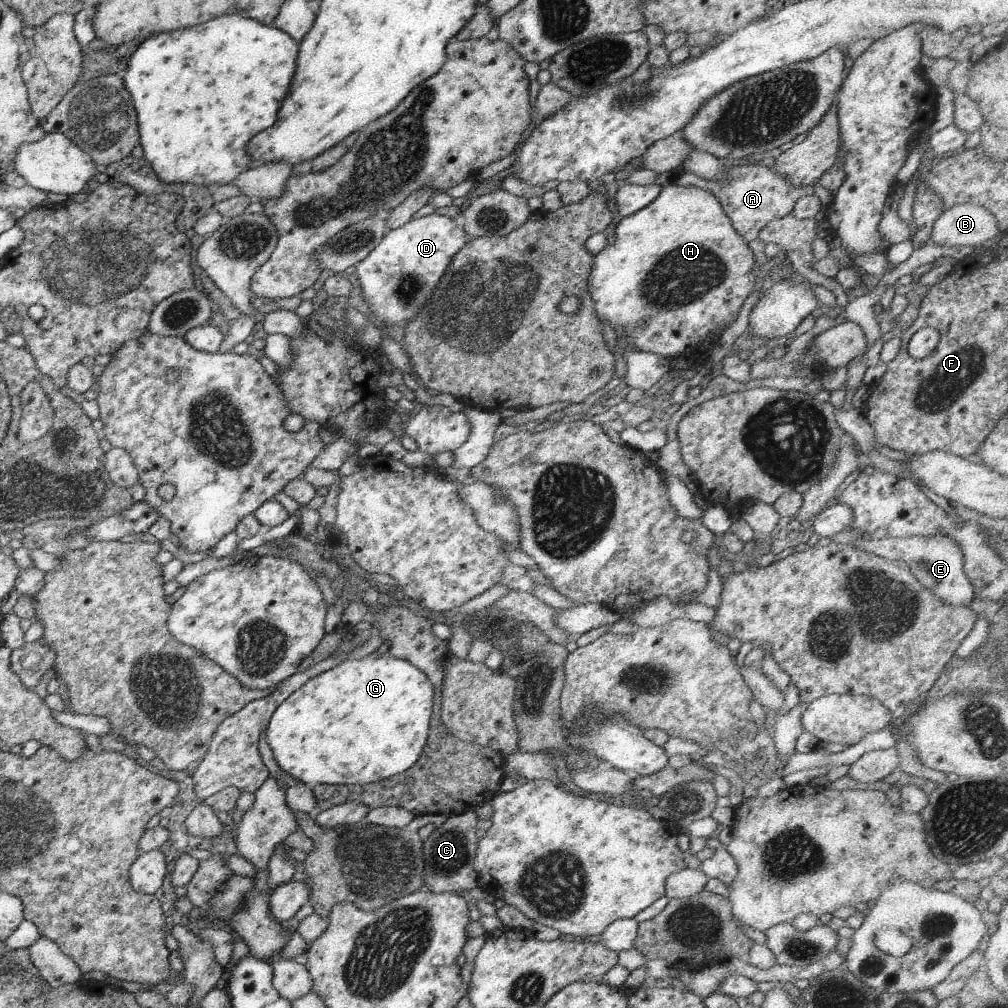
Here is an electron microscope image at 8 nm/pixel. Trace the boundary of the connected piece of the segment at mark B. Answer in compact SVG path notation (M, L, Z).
M960 203L941 210L927 234L942 247L970 245L981 248L984 242L998 237L1000 231L996 216L988 209L974 203Z

